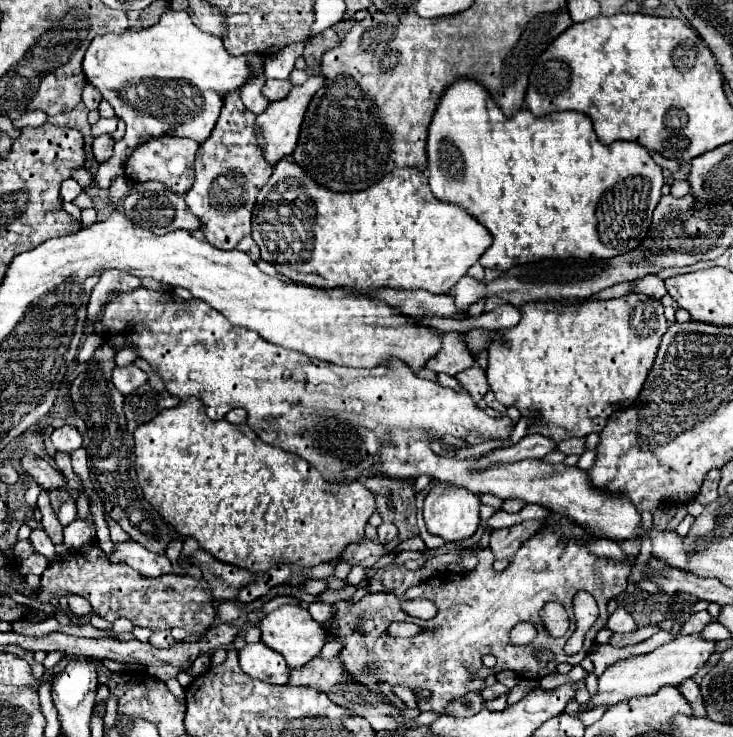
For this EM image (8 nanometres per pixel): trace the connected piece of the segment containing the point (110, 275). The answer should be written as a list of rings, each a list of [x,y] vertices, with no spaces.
[[[119,270],[103,272],[99,284],[93,288],[93,294],[91,294],[91,300],[87,306],[87,318],[91,322],[95,322],[97,314],[109,302],[109,296],[113,292],[133,292],[139,286],[141,286],[141,280],[137,276],[127,274],[127,272],[119,272]]]

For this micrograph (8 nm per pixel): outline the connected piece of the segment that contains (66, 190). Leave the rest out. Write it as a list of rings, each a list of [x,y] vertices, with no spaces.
[[[69,178],[61,184],[61,200],[63,202],[73,202],[81,192],[83,192],[83,188],[73,178]]]

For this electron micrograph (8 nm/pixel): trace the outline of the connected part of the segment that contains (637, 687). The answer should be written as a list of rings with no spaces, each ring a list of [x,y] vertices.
[[[687,634],[687,636],[677,636],[675,640],[659,646],[651,654],[619,660],[617,664],[609,666],[603,672],[603,676],[599,676],[599,692],[591,696],[591,704],[581,706],[581,710],[585,712],[603,704],[617,704],[633,696],[651,696],[663,686],[679,686],[685,680],[693,678],[697,670],[707,664],[713,652],[715,652],[715,640],[705,640],[701,634]]]

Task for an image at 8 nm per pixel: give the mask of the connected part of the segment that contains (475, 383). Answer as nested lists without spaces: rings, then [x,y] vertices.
[[[473,364],[471,368],[459,372],[455,378],[457,378],[459,384],[471,394],[471,398],[473,398],[475,402],[479,402],[479,400],[489,392],[489,384],[487,384],[485,370],[483,370],[479,364]]]

